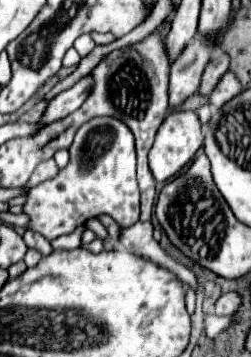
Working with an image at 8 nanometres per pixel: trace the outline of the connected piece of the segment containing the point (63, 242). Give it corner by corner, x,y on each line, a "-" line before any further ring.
78,227
74,233
56,237
56,239
52,239
50,243
52,243
54,249
76,249
76,247
80,245
80,235
82,235
82,231
84,231
84,227

